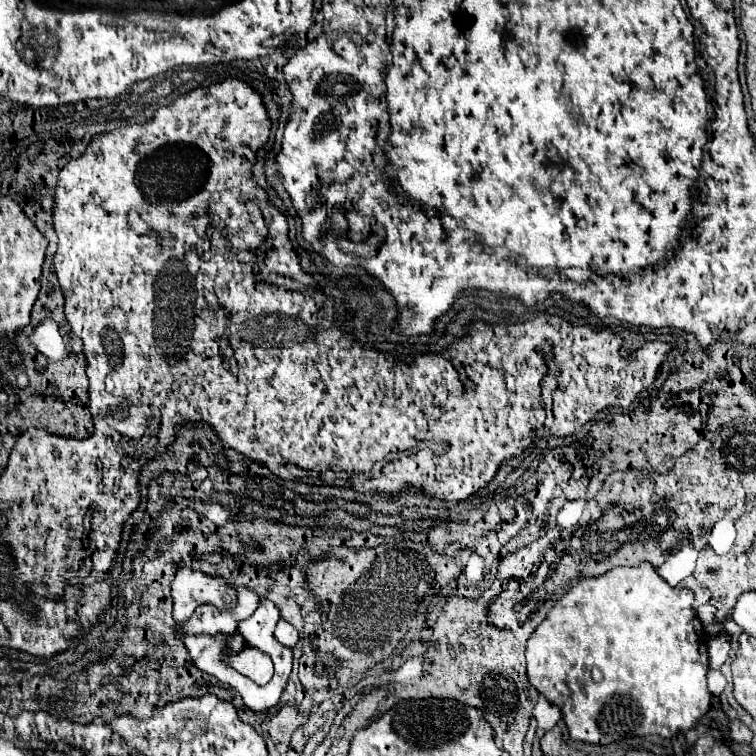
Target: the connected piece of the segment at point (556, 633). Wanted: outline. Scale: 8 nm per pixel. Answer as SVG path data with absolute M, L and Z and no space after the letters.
M643 562L637 568L613 568L605 572L599 578L585 578L577 582L547 614L547 618L537 626L533 636L527 640L527 678L529 682L555 706L561 708L563 720L569 730L569 738L573 740L583 740L589 744L611 744L623 738L633 738L633 736L647 736L647 734L657 734L661 738L671 738L679 732L687 732L697 724L699 718L703 718L709 708L711 708L711 692L707 690L707 672L709 672L709 654L707 654L707 638L701 620L693 612L693 592L689 588L671 588L659 574L657 570L649 564Z

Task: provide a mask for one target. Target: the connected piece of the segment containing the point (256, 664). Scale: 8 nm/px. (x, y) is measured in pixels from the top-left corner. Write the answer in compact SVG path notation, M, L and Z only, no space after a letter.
M245 648L241 654L227 660L237 672L253 680L255 684L267 684L273 676L273 662L271 658L261 652L259 648Z

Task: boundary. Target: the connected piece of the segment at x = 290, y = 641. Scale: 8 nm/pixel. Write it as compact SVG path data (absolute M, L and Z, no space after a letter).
M280 619L276 626L275 638L277 638L282 645L293 648L293 646L299 642L299 632L297 632L297 628L295 628L291 622Z

